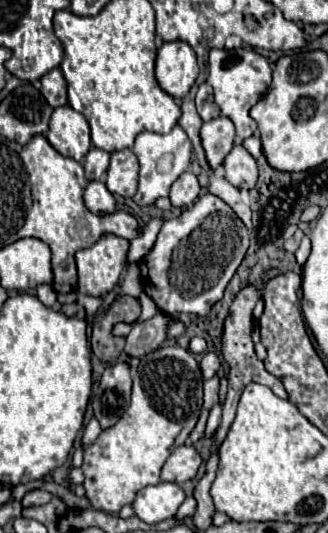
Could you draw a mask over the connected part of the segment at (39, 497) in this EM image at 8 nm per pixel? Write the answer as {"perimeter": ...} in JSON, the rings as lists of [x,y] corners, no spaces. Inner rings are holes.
{"perimeter":[[[33,490],[29,494],[25,494],[25,498],[22,500],[23,508],[29,508],[29,506],[41,506],[41,504],[47,504],[53,496],[47,492],[47,490]]]}

